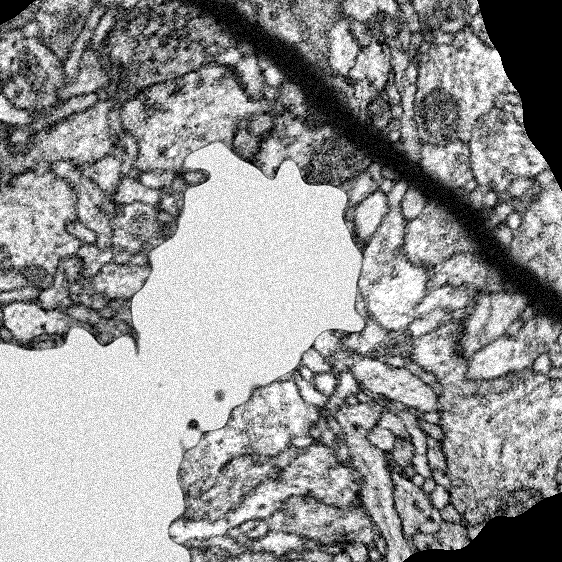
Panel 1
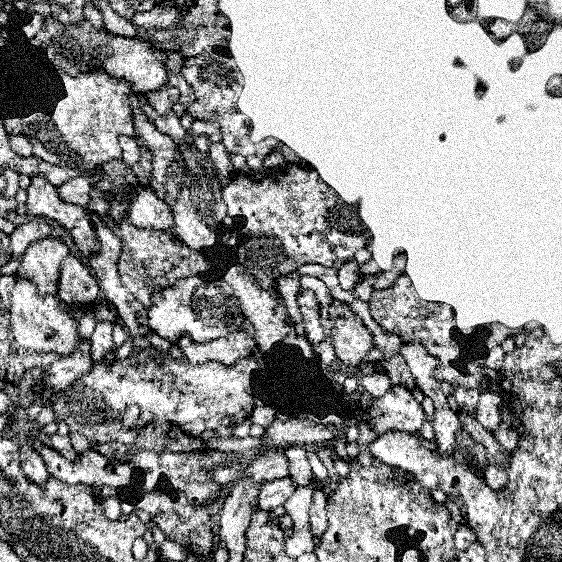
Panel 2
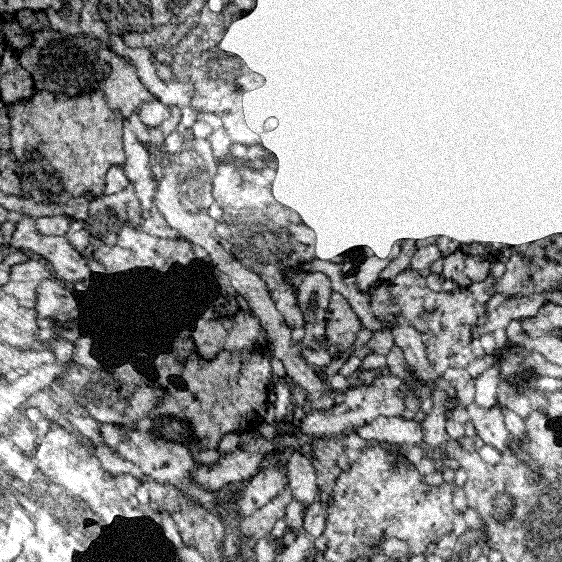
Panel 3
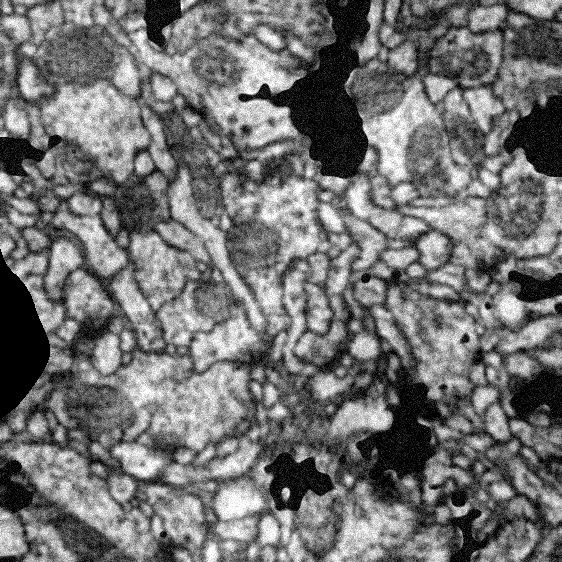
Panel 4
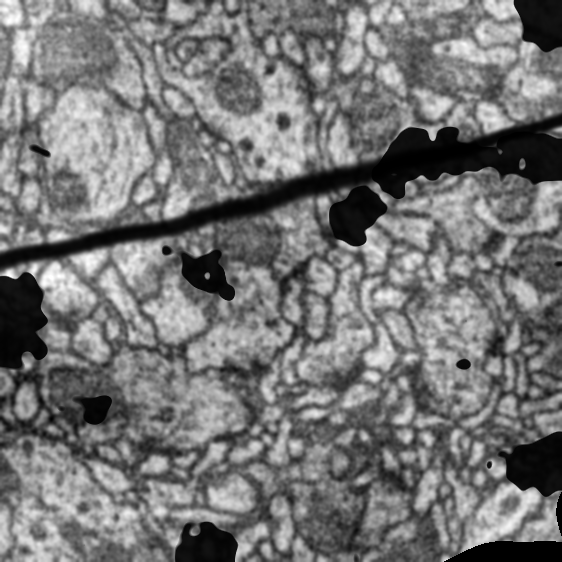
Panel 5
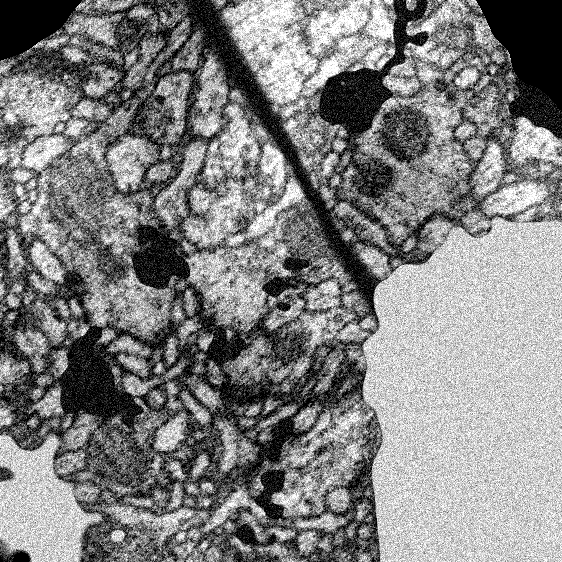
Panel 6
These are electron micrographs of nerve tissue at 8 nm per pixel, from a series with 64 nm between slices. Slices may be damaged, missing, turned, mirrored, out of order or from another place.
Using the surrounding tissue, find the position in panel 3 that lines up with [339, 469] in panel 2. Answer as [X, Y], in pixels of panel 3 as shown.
[338, 459]

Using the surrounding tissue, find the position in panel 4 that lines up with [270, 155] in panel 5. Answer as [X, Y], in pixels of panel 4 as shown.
[260, 123]

